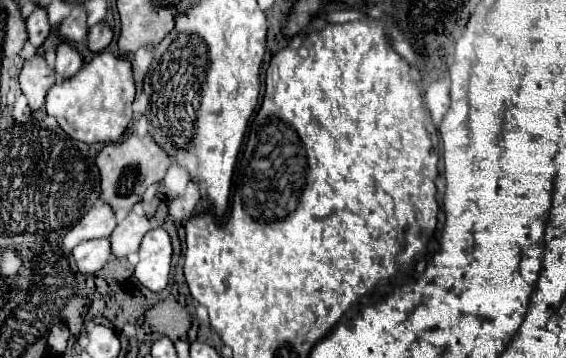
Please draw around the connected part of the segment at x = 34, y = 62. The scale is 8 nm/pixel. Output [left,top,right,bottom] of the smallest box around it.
[19,53,57,111]

